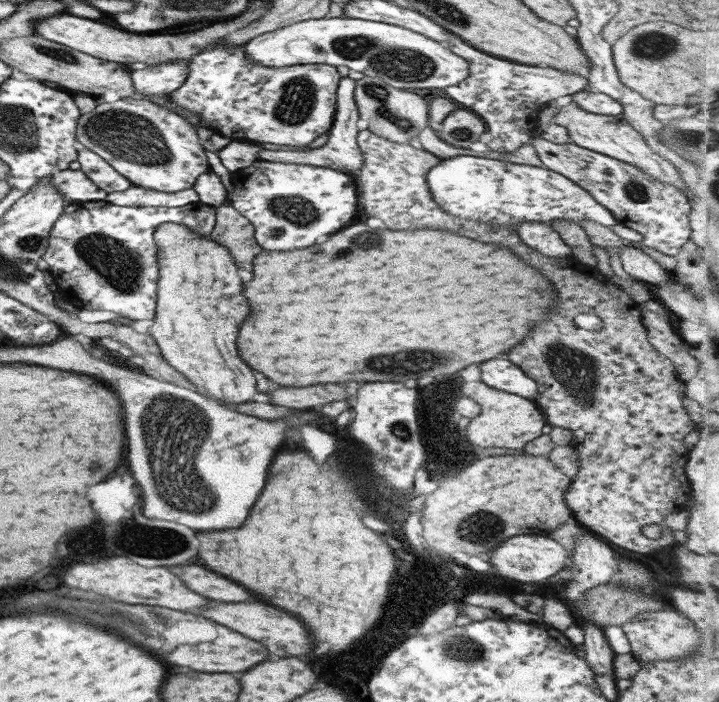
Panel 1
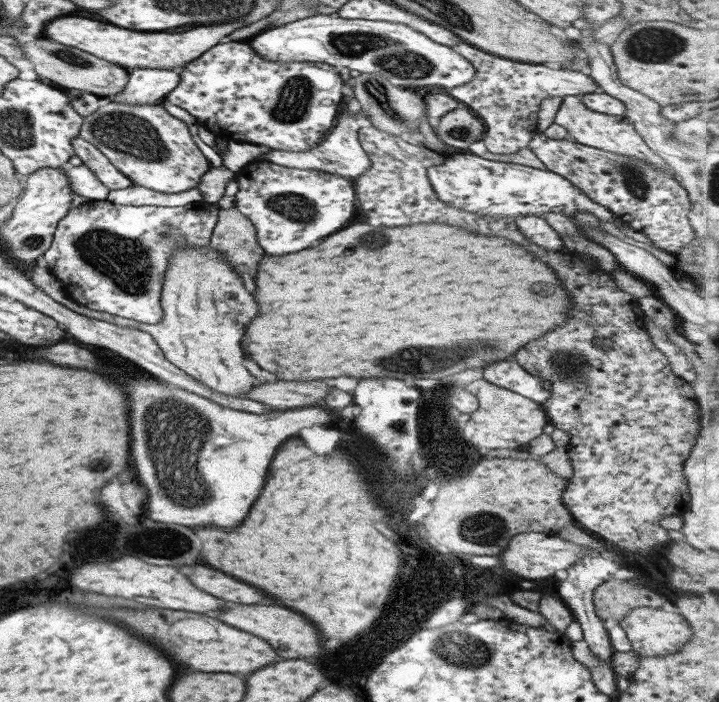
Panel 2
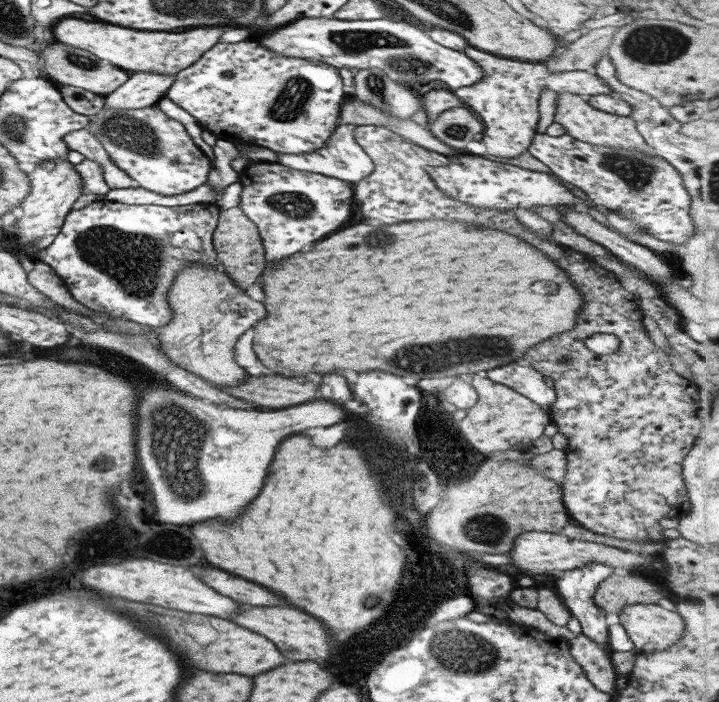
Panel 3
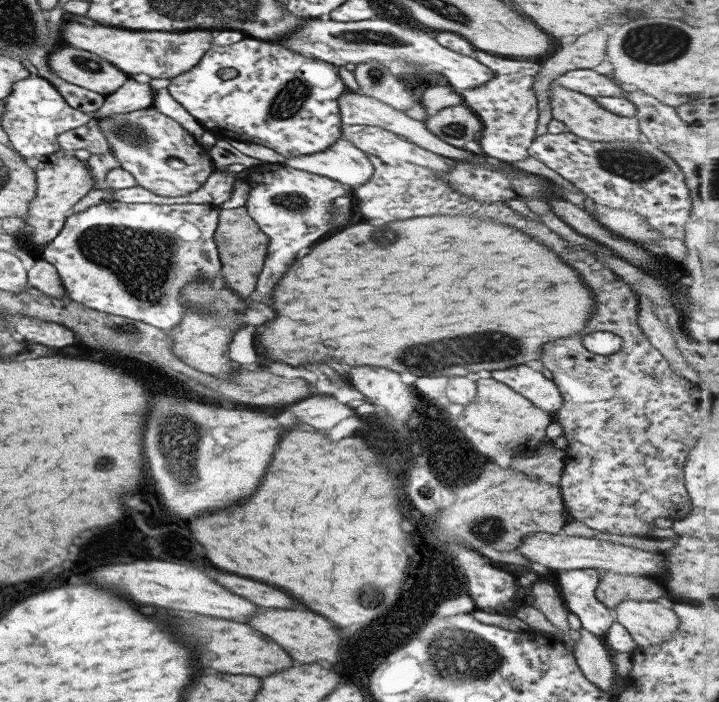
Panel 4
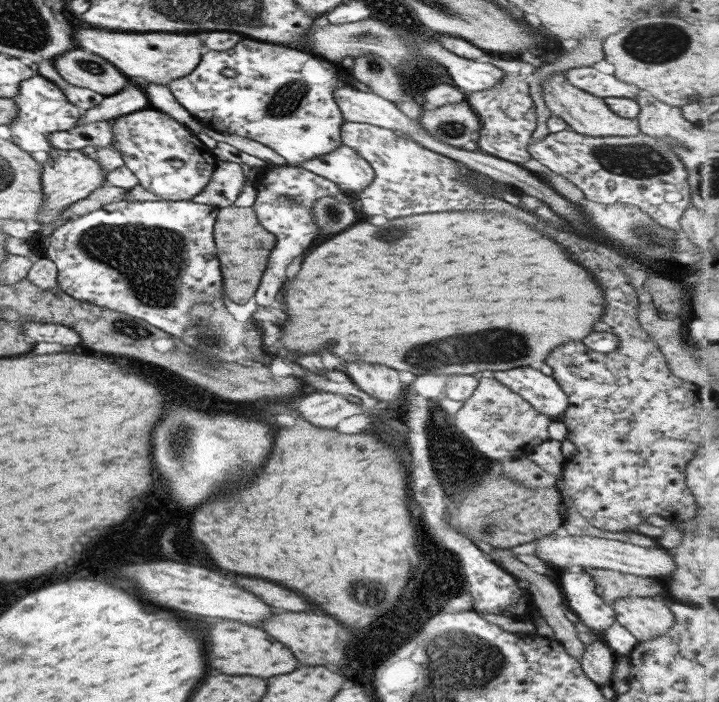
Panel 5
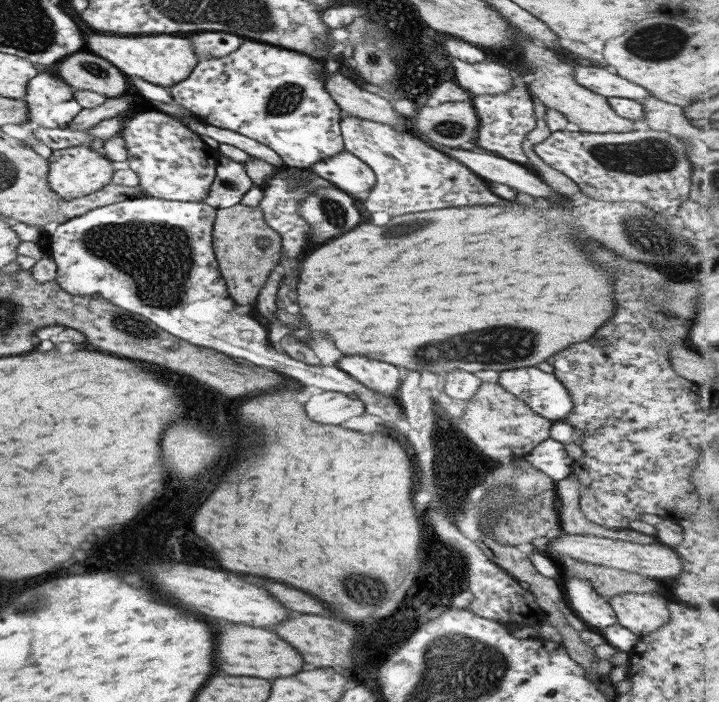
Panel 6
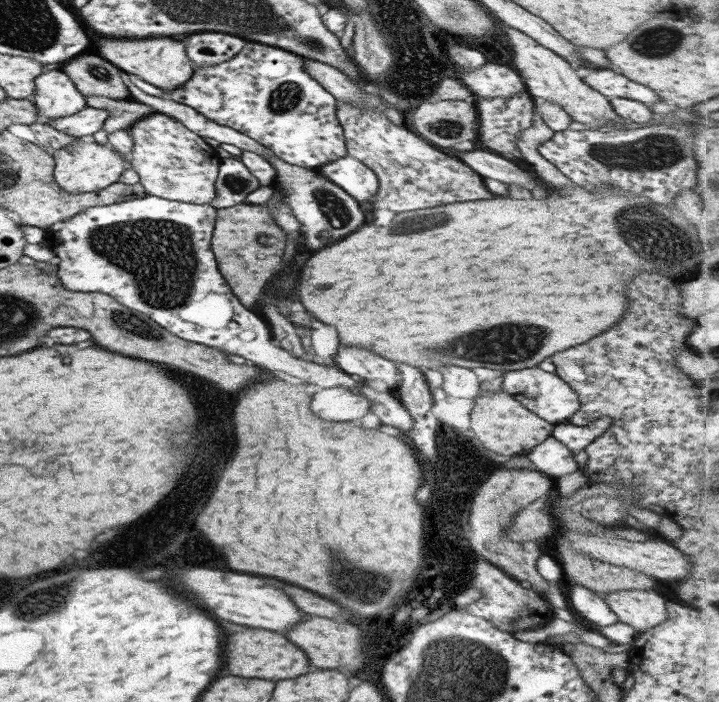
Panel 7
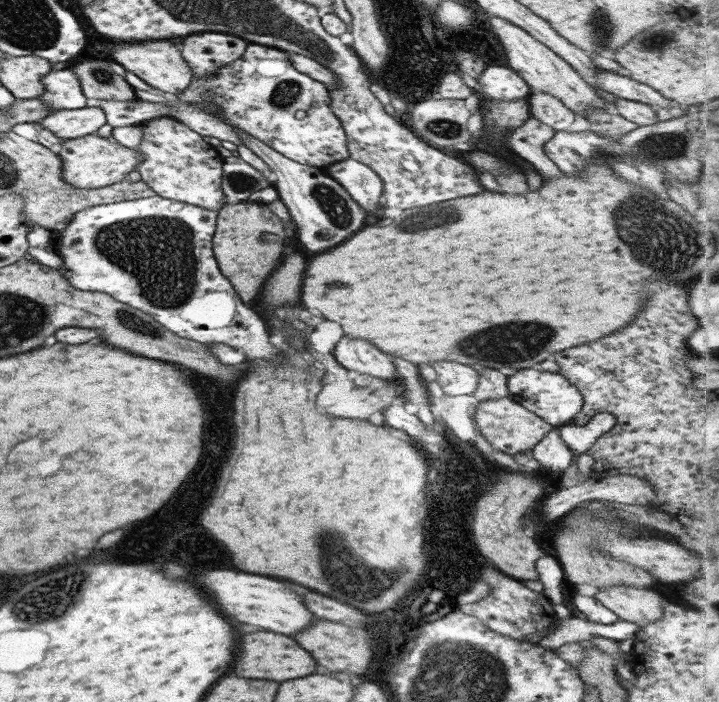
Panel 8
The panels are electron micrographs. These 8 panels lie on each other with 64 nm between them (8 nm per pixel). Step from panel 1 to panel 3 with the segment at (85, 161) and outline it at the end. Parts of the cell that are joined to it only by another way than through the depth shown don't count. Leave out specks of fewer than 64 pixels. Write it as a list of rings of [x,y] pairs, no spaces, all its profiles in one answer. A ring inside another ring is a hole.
[[[88,128],[74,130],[64,136],[69,151],[76,151],[84,155],[86,160],[90,160],[100,166],[102,177],[110,189],[125,189],[136,186],[134,179],[129,178],[126,172],[117,168],[108,157],[102,144],[96,139],[94,134],[90,134]]]

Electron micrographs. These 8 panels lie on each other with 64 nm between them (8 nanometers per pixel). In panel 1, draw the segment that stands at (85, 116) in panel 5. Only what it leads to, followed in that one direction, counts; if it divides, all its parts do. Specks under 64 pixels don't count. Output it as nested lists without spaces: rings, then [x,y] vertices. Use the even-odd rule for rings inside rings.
[[[176,60],[157,65],[130,68],[134,91],[140,98],[150,95],[169,95],[187,80],[188,61]]]

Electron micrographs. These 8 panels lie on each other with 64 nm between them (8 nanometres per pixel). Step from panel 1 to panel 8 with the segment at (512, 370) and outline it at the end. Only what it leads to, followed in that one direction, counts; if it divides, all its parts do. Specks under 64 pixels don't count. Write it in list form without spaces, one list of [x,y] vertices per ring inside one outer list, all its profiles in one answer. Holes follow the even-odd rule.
[[[533,368],[516,371],[508,376],[508,392],[526,406],[530,412],[543,418],[553,428],[560,428],[562,425],[572,424],[580,409],[584,406],[582,393],[573,384],[570,384],[562,374],[538,371]]]

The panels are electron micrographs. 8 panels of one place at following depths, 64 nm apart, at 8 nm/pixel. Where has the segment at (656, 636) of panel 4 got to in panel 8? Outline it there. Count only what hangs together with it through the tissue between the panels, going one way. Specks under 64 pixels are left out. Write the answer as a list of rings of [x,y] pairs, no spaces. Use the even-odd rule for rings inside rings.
[[[632,586],[600,588],[594,597],[616,613],[620,621],[632,622],[640,629],[660,621],[666,603],[656,591]]]

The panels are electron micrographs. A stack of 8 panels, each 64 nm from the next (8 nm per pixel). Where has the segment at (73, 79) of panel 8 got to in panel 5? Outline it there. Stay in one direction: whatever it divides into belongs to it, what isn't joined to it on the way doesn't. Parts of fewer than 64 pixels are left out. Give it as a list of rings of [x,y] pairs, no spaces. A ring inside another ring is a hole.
[[[39,74],[22,81],[18,87],[18,95],[13,100],[18,106],[18,115],[14,121],[8,123],[14,136],[11,142],[28,155],[38,151],[49,153],[54,150],[48,136],[52,132],[62,132],[62,130],[77,127],[82,114],[82,109],[74,106],[54,82],[50,82],[48,78]]]

